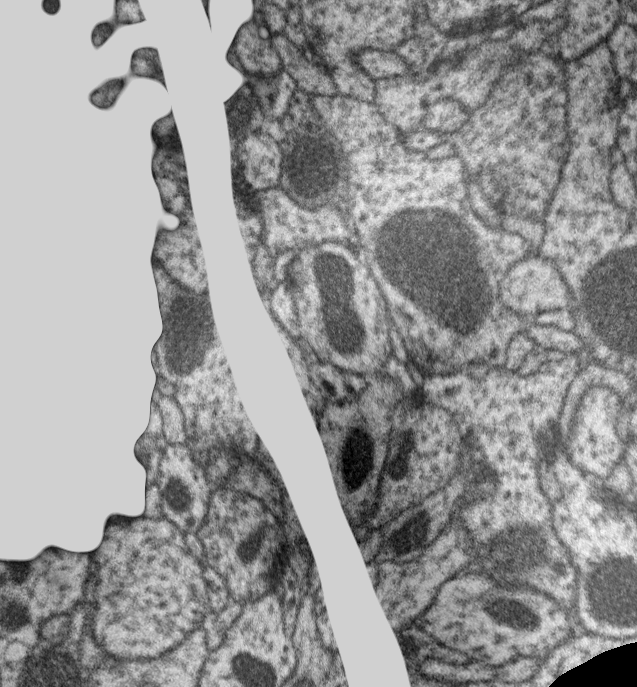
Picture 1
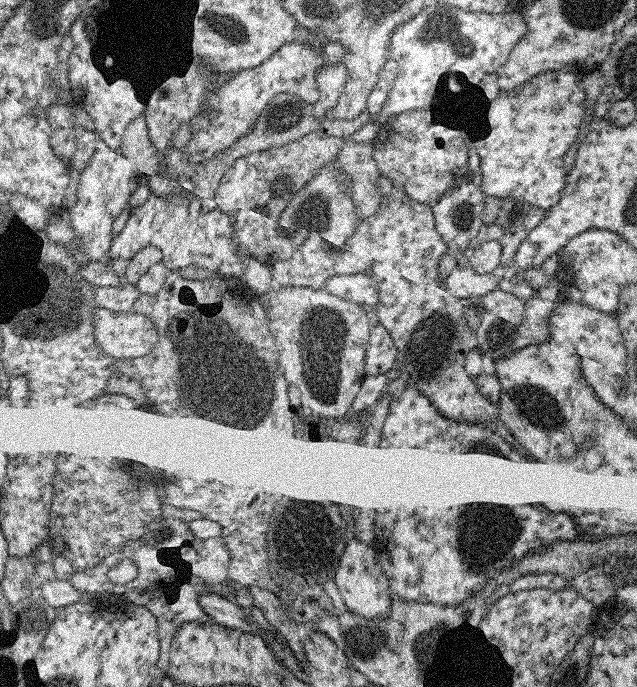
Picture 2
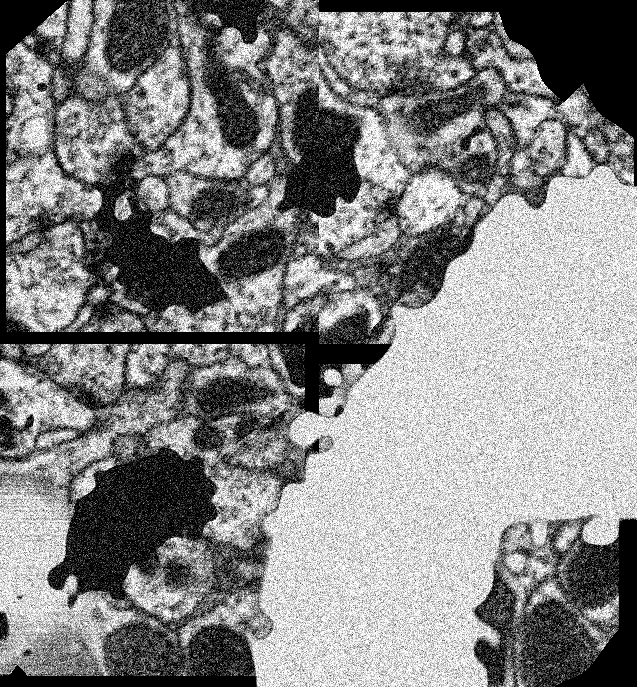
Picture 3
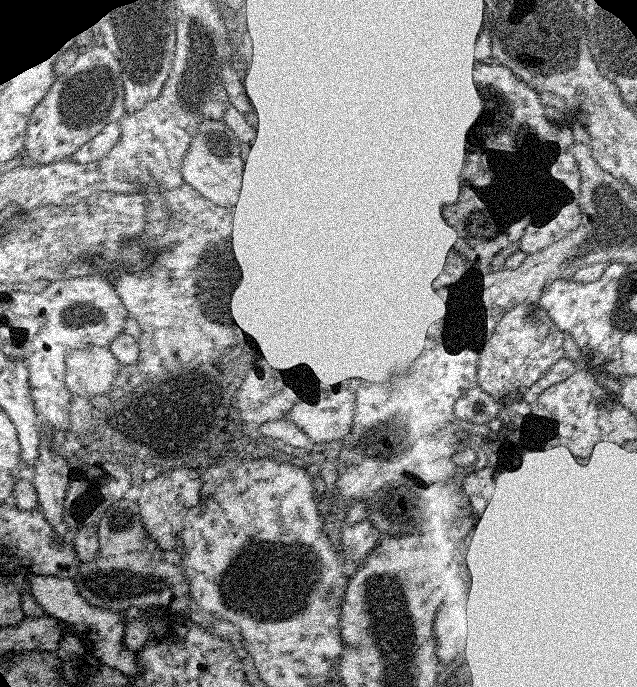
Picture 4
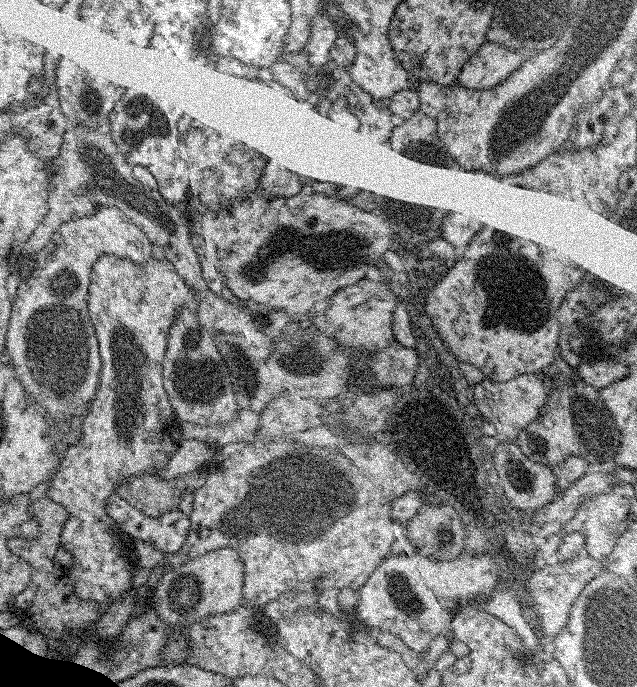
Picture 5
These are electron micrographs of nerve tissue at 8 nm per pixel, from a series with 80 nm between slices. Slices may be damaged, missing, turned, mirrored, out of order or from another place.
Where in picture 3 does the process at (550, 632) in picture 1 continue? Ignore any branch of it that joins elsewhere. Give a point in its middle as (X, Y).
(168, 575)

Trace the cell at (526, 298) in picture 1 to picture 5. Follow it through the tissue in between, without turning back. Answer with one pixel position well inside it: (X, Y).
(188, 592)

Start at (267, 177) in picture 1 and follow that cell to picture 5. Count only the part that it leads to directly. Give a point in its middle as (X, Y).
(508, 407)

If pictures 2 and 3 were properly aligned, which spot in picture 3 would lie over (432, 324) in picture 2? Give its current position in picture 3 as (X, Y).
(248, 262)

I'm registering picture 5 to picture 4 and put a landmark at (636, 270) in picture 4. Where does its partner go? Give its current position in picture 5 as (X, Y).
(117, 138)

